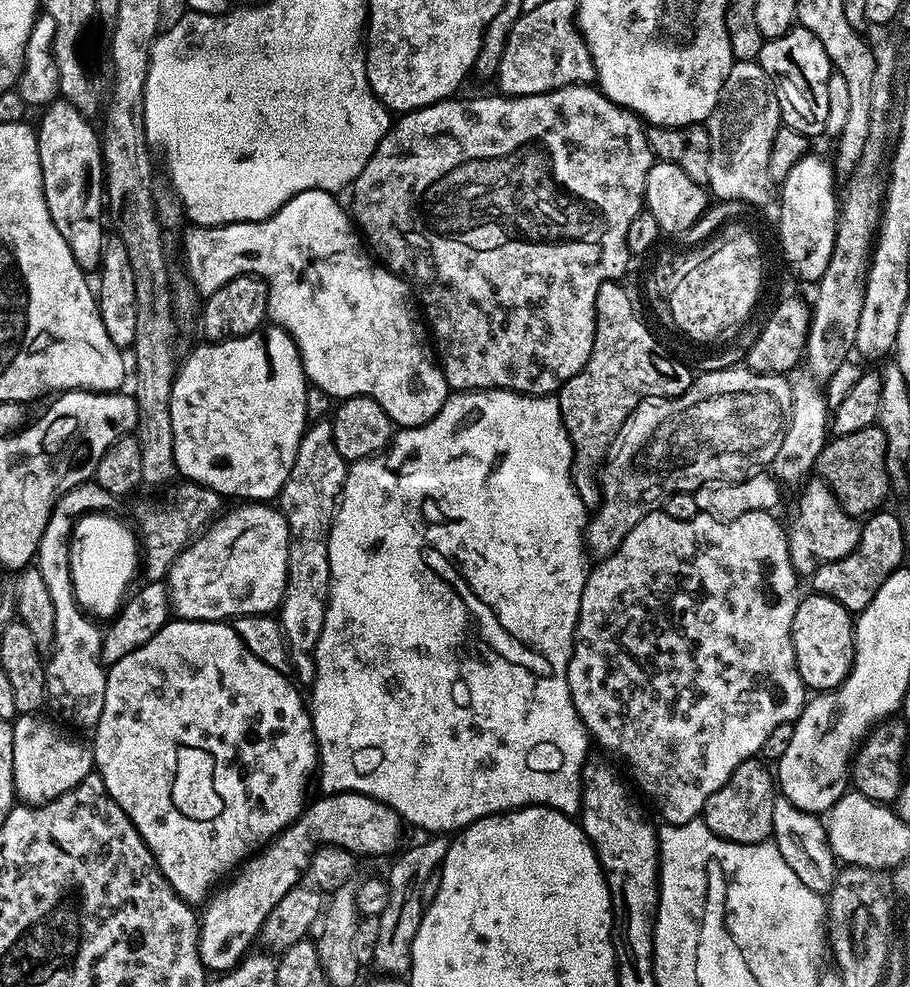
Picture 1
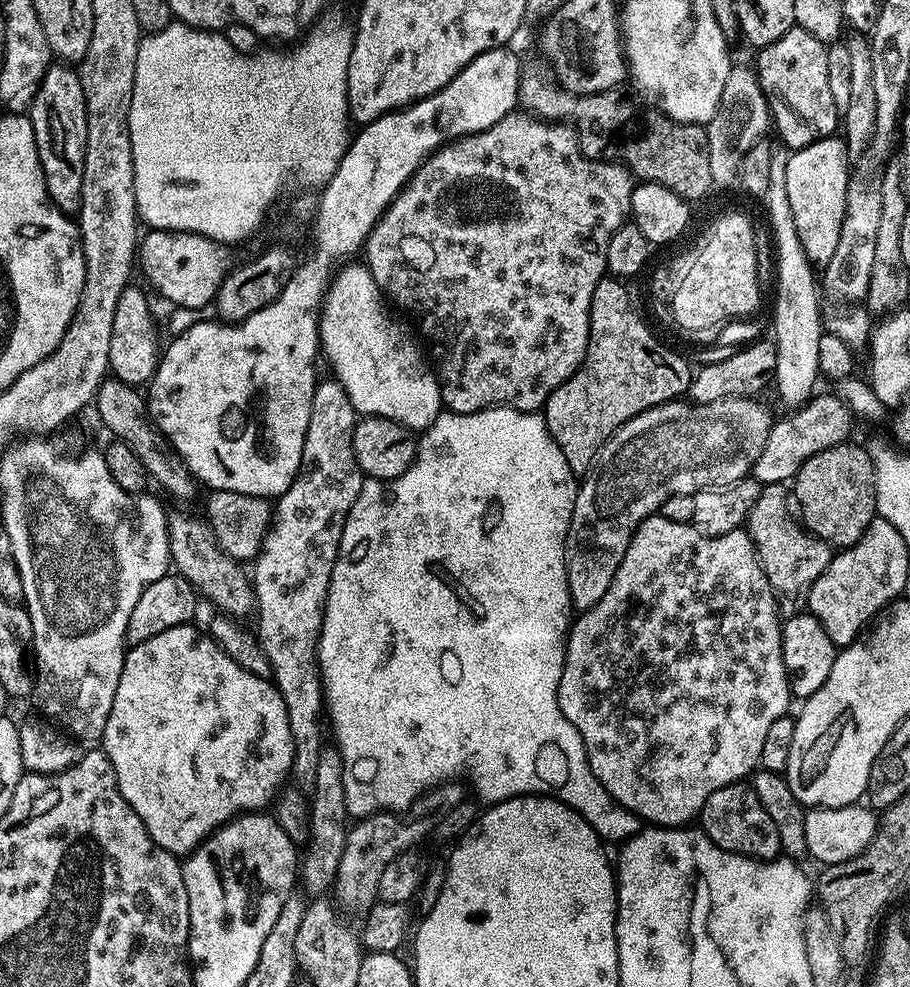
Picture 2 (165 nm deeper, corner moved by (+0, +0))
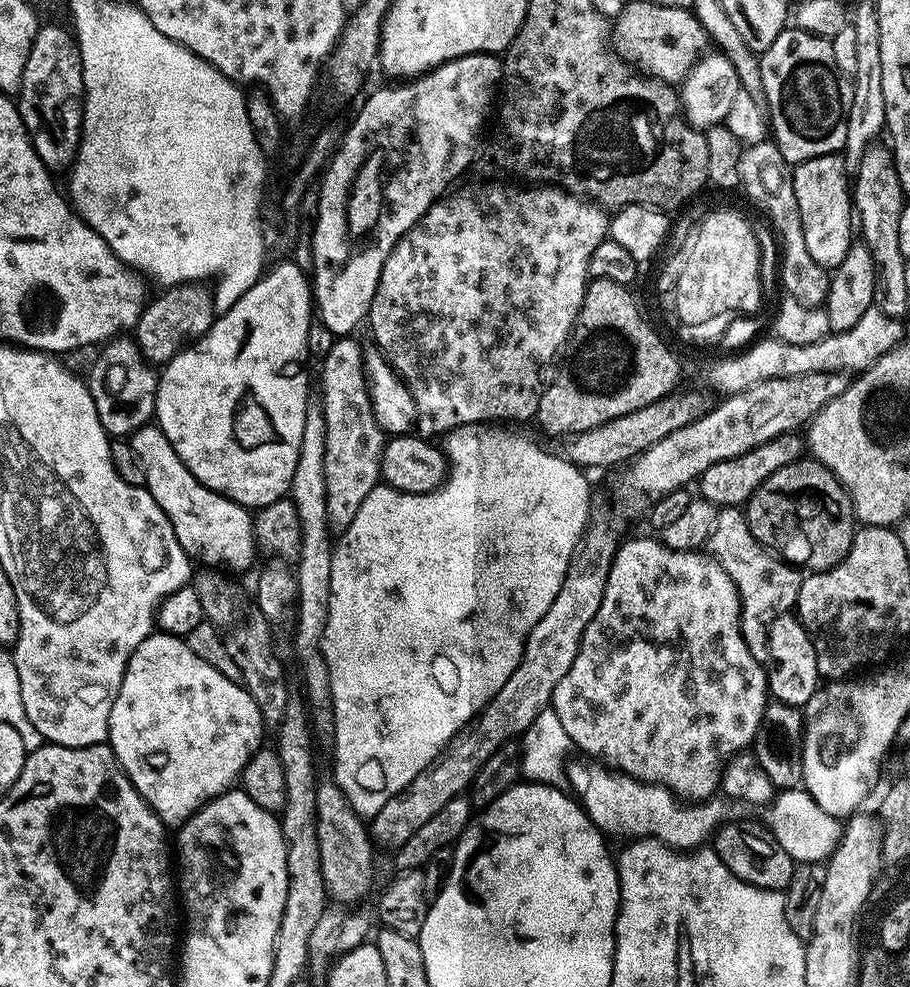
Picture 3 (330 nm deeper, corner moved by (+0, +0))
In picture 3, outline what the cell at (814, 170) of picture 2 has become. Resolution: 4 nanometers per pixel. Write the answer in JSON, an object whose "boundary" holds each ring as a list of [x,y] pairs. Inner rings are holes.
{"boundary":[[[831,152],[803,160],[792,169],[806,250],[810,250],[810,258],[814,258],[818,266],[829,270],[840,265],[854,242],[853,189],[850,187],[850,170],[848,174],[847,166],[843,155]]]}

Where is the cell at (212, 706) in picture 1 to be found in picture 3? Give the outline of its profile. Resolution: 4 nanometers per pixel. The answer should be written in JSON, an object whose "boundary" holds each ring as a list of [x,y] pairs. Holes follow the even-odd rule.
{"boundary":[[[156,630],[141,642],[138,650],[134,650],[134,654],[128,659],[122,686],[118,690],[118,694],[114,698],[114,706],[110,710],[107,743],[110,745],[112,753],[116,755],[116,761],[119,762],[124,773],[130,778],[130,782],[138,790],[140,797],[156,811],[157,818],[166,826],[172,826],[172,824],[179,826],[190,819],[203,804],[209,804],[223,792],[229,791],[241,779],[244,767],[250,762],[251,756],[259,751],[265,743],[263,741],[264,727],[266,727],[266,721],[262,710],[258,706],[258,702],[254,702],[251,691],[245,688],[243,683],[226,678],[226,674],[214,670],[214,666],[210,666],[210,662],[202,662],[202,658],[198,658],[198,654],[194,654],[194,650],[190,650],[185,637],[171,636]]]}

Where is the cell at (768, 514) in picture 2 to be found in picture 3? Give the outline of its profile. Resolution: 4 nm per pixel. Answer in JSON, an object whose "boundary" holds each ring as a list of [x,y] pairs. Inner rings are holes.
{"boundary":[[[740,506],[717,511],[714,530],[706,548],[712,559],[720,563],[726,574],[730,574],[740,594],[740,629],[750,654],[757,658],[767,657],[768,635],[774,618],[795,609],[801,569],[781,560],[776,553],[769,552],[756,541],[748,529],[745,509]]]}

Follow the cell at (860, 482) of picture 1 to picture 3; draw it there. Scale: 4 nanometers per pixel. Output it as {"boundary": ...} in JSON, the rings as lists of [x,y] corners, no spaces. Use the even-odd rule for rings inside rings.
{"boundary":[[[811,458],[798,459],[770,474],[770,478],[766,478],[766,482],[762,482],[762,486],[758,486],[758,490],[754,490],[749,498],[746,515],[750,534],[754,534],[754,538],[763,548],[776,553],[781,560],[786,560],[801,570],[808,567],[809,573],[825,572],[827,568],[833,568],[835,564],[842,562],[842,558],[846,558],[850,550],[858,527],[848,490],[829,468]]]}

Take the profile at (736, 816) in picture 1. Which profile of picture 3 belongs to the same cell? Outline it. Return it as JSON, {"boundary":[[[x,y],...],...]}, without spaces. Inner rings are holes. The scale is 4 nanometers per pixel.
{"boundary":[[[731,820],[721,824],[714,833],[714,850],[718,858],[722,858],[726,870],[742,878],[742,882],[758,886],[762,890],[787,890],[796,864],[790,858],[790,854],[786,854],[786,850],[778,846],[778,838],[774,838],[767,823],[760,821],[759,824],[756,820]]]}

